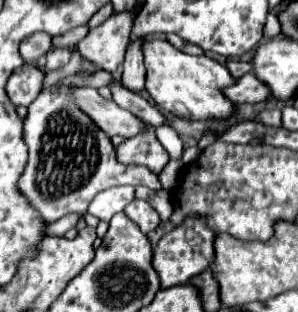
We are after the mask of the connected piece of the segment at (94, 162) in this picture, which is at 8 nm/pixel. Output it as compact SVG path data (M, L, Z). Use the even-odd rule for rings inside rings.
M56 84L42 90L28 106L28 118L24 120L24 142L28 144L30 158L18 186L46 222L54 222L70 212L86 214L92 198L112 186L142 184L152 190L162 190L158 176L148 168L124 166L116 160L112 140L96 128L86 112L80 112L72 104L72 88L76 86Z

